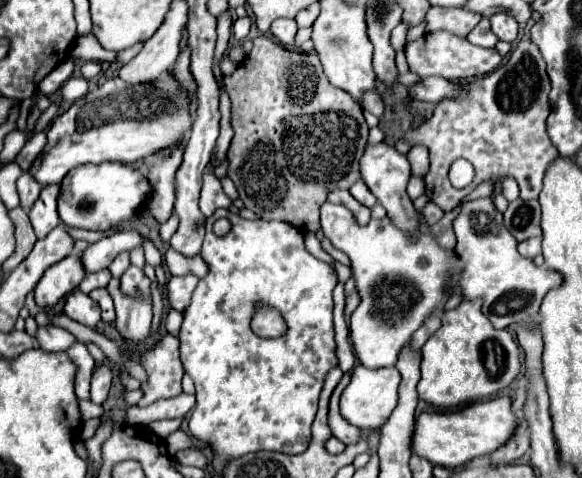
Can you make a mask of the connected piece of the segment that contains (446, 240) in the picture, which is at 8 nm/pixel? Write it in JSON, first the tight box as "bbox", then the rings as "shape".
{"bbox":[432,204,462,250],"shape":[[[458,204],[454,210],[446,212],[444,218],[442,218],[438,224],[432,226],[432,232],[434,232],[436,240],[438,240],[438,244],[440,244],[442,248],[446,248],[446,250],[452,250],[452,248],[454,248],[454,230],[452,230],[452,222],[454,222],[456,216],[460,214],[460,206],[462,206],[462,204]]]}

